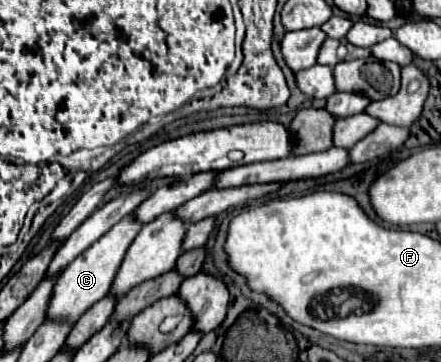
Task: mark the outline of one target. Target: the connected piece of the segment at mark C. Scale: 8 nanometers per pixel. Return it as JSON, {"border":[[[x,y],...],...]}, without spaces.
{"border":[[[129,214],[119,224],[115,224],[105,236],[101,236],[91,248],[87,248],[77,260],[73,260],[65,268],[65,272],[59,274],[59,278],[53,286],[51,300],[49,300],[49,306],[45,312],[45,322],[59,320],[59,322],[73,326],[81,318],[81,314],[85,314],[85,310],[89,310],[95,302],[105,298],[109,292],[109,286],[121,266],[121,258],[125,256],[125,250],[129,248],[129,244],[133,242],[133,238],[137,236],[139,230],[141,230],[141,224],[137,224],[137,220]]]}

